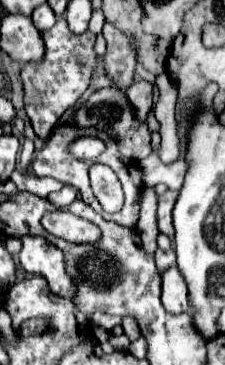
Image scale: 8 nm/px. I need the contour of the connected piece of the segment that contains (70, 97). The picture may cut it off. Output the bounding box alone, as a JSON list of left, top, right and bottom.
[21,17,97,139]

